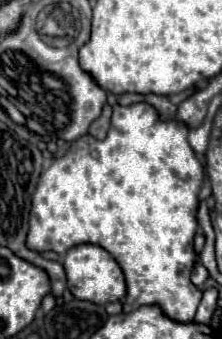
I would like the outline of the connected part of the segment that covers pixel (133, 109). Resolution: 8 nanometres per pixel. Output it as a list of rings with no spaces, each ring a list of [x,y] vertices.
[[[133,104],[133,106],[113,106],[113,116],[111,116],[111,128],[105,140],[95,140],[93,136],[83,136],[81,140],[73,142],[69,152],[61,158],[55,158],[53,164],[41,174],[41,180],[37,184],[37,190],[33,194],[33,202],[31,202],[31,218],[29,218],[29,234],[27,234],[27,248],[35,250],[35,252],[57,252],[57,254],[65,254],[69,248],[79,246],[79,244],[97,244],[101,248],[105,248],[115,260],[117,264],[123,268],[125,280],[127,280],[127,296],[125,296],[125,304],[123,310],[125,312],[133,312],[141,306],[159,306],[163,310],[163,314],[175,322],[191,322],[195,316],[195,310],[201,302],[203,292],[191,284],[191,270],[193,264],[197,260],[195,252],[193,252],[193,236],[197,230],[197,206],[199,206],[199,188],[201,188],[201,178],[203,178],[203,168],[199,164],[199,160],[195,158],[191,146],[187,144],[187,128],[185,124],[179,122],[163,122],[159,120],[157,112],[153,106],[149,104]]]

